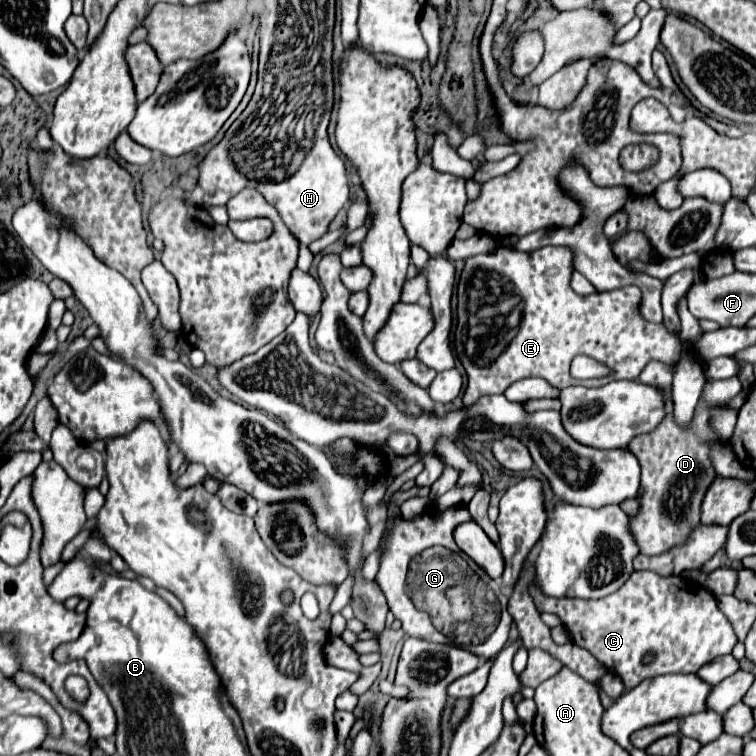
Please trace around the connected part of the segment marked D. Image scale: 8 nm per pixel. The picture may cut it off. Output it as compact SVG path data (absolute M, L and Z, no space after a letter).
M665 391L665 397L667 419L661 423L661 427L651 435L639 435L639 439L633 439L627 445L627 449L631 449L641 463L641 487L637 495L641 507L635 515L629 515L629 531L643 555L659 555L671 549L671 545L679 545L683 539L687 539L691 527L699 523L699 501L703 501L703 491L707 491L707 483L711 481L711 475L715 475L711 461L707 461L707 447L703 447L703 439L717 439L717 435L707 427L707 409L699 405L691 431L679 431L673 421L669 391Z

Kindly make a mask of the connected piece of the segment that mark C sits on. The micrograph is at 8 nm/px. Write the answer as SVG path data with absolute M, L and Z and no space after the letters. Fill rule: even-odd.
M635 571L621 589L603 599L543 599L535 585L529 587L535 605L543 613L555 613L565 623L571 633L573 643L591 651L591 655L605 665L609 671L617 673L625 685L625 689L637 687L639 681L663 675L663 673L697 673L699 667L713 661L719 655L727 655L733 651L737 643L737 635L729 623L729 619L719 611L715 597L697 581L689 577L661 577L651 571ZM645 655L653 655L651 663L645 663Z

